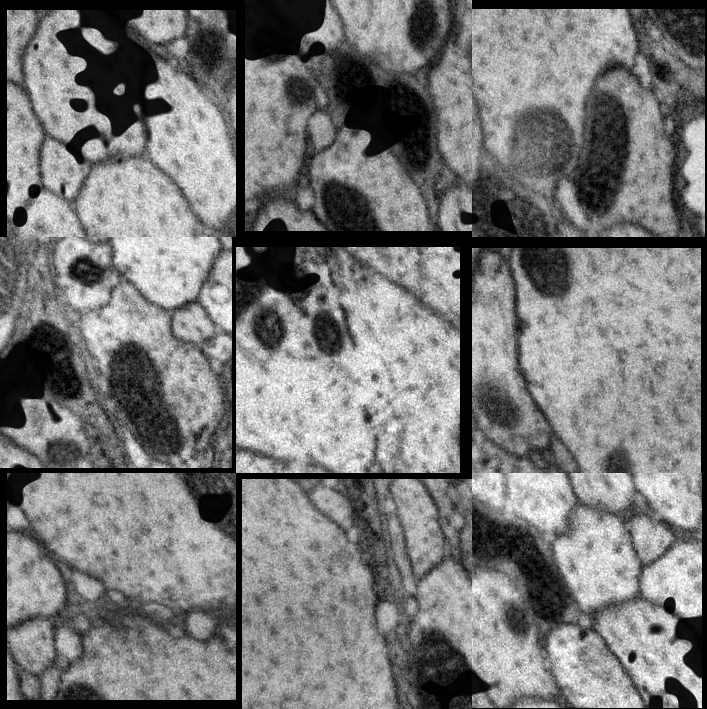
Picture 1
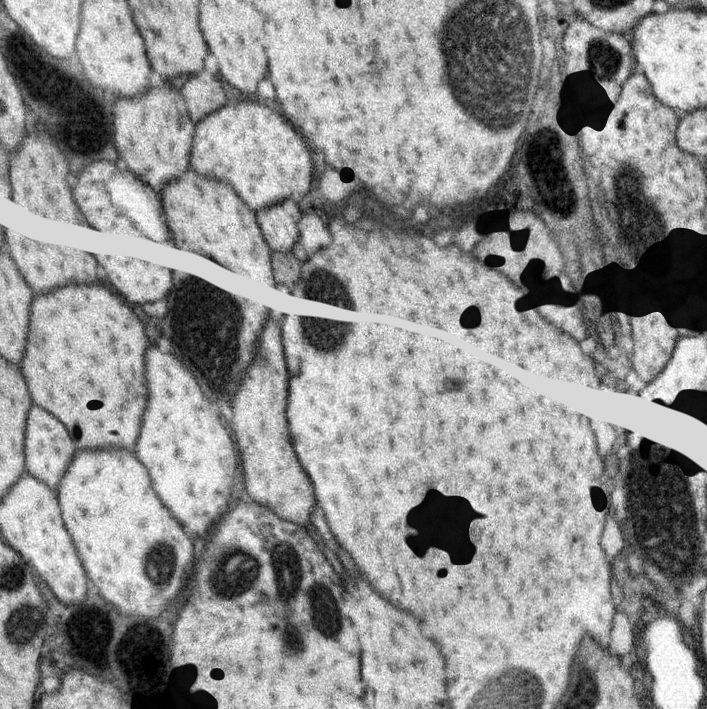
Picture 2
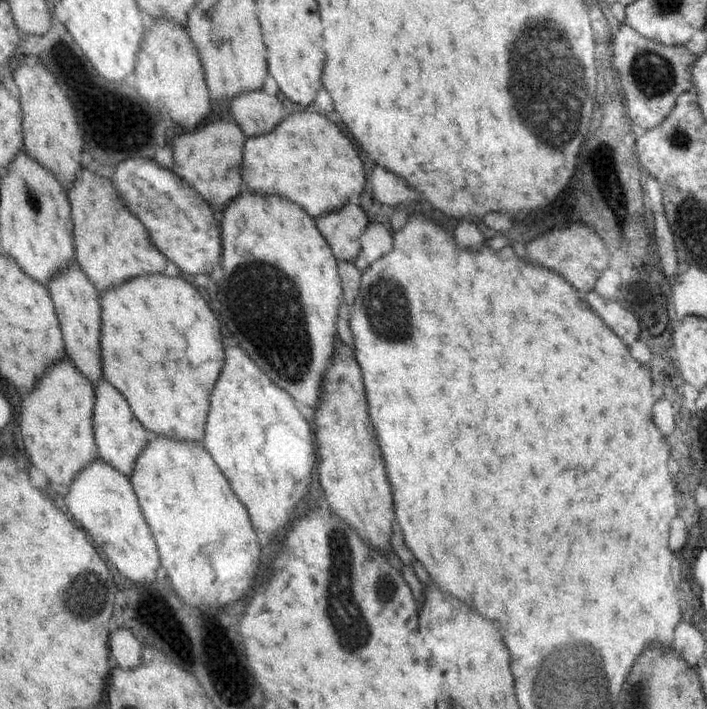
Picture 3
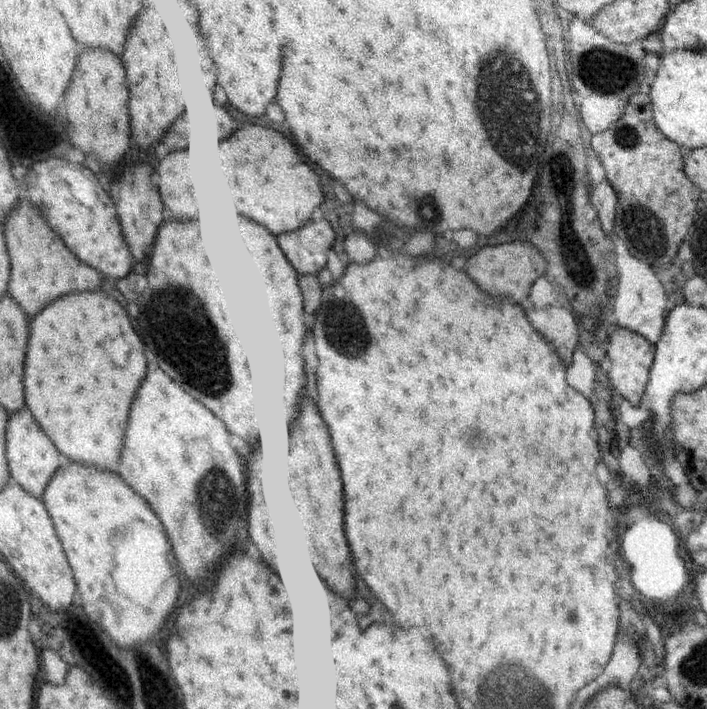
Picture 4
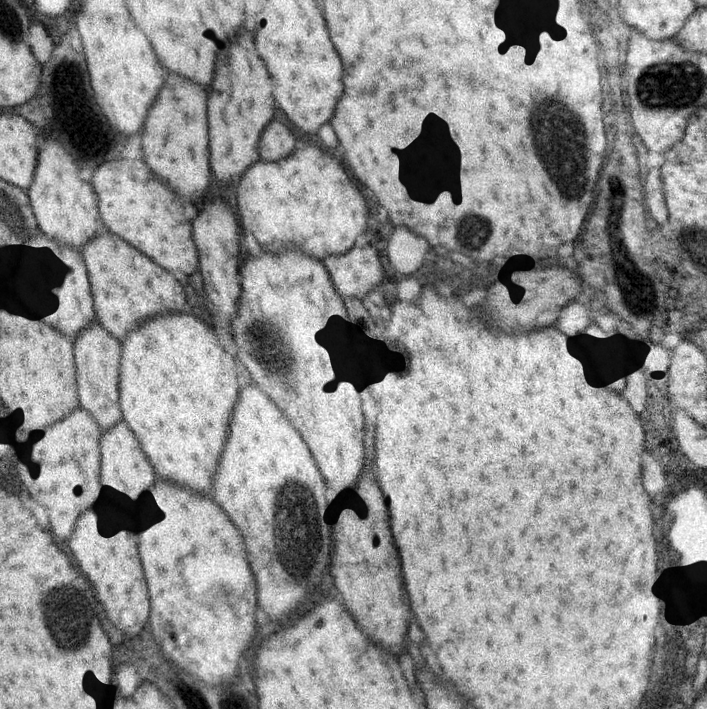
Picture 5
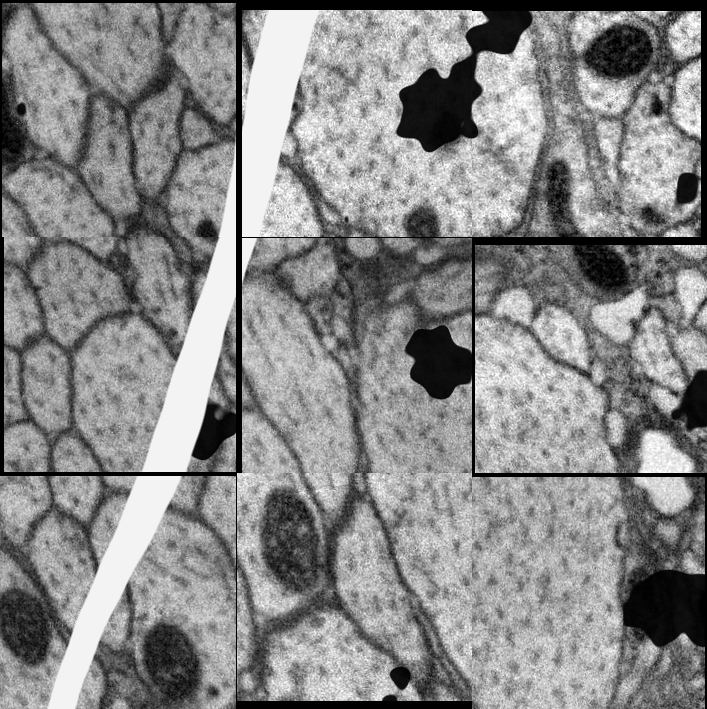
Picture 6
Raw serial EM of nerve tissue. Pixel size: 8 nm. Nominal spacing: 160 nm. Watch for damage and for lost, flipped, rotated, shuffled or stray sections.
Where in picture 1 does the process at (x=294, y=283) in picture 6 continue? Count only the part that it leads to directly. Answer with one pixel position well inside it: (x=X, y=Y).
(x=32, y=644)

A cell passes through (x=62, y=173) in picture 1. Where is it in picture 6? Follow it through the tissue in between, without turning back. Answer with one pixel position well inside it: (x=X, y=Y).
(x=78, y=488)

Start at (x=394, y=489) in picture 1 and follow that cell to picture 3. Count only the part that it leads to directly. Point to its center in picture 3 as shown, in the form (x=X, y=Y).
(x=697, y=339)

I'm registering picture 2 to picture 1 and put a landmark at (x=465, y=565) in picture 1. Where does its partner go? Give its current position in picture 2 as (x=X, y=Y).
(x=702, y=371)

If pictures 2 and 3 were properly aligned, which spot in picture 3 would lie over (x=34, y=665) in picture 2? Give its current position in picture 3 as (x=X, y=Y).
(x=105, y=623)

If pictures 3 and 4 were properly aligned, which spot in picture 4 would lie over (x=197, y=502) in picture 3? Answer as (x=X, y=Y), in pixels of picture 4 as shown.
(x=108, y=507)

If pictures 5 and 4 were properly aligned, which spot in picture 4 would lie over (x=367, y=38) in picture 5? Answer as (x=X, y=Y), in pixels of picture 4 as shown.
(x=313, y=28)

